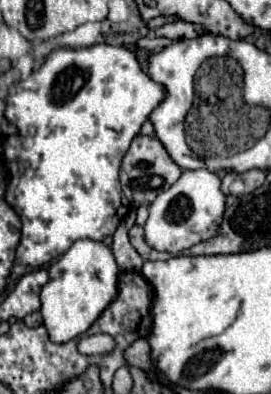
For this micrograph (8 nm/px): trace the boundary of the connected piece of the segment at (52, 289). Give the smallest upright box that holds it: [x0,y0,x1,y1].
[41,239,121,343]

